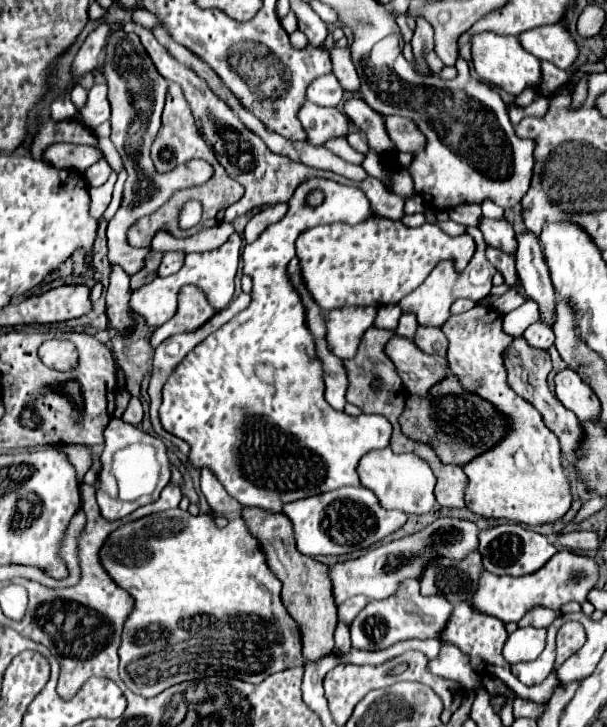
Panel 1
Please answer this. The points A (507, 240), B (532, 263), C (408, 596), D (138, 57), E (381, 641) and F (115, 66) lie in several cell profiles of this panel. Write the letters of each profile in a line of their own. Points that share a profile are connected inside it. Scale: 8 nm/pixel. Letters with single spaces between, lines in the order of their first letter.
A
B
C E
D F

